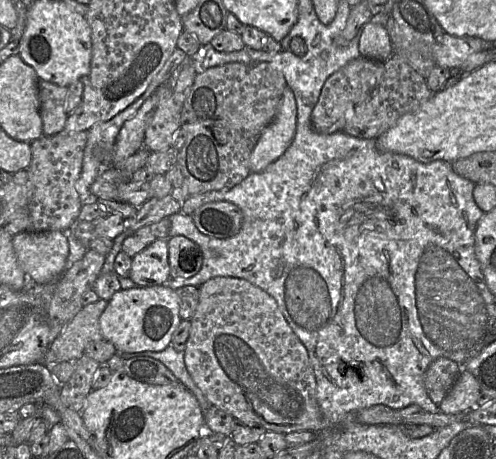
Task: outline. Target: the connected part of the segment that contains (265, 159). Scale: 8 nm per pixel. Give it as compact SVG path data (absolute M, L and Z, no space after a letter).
M286 85L274 119L265 127L250 156L250 170L264 171L281 157L292 143L297 125L297 106L293 91Z

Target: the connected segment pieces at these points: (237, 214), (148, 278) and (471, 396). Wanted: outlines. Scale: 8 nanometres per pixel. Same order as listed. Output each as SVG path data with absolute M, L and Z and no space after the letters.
M227 201L206 203L195 210L191 216L201 233L220 239L235 236L243 222L240 208Z
M158 239L132 257L129 279L138 287L167 284L170 280L168 240Z
M462 369L455 384L439 404L439 410L446 414L467 413L477 406L480 384L469 371Z

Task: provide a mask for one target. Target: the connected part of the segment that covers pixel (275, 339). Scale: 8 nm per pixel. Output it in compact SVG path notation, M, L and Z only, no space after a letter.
M211 278L199 287L199 302L190 324L184 363L210 405L231 415L237 423L261 426L271 432L325 430L326 420L317 401L316 378L307 349L268 293L241 278Z

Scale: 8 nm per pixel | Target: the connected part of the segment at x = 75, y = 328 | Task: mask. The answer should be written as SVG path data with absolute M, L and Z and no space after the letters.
M98 300L83 306L50 344L44 363L51 366L61 362L75 362L83 354L88 343L103 339L99 318L108 301Z

